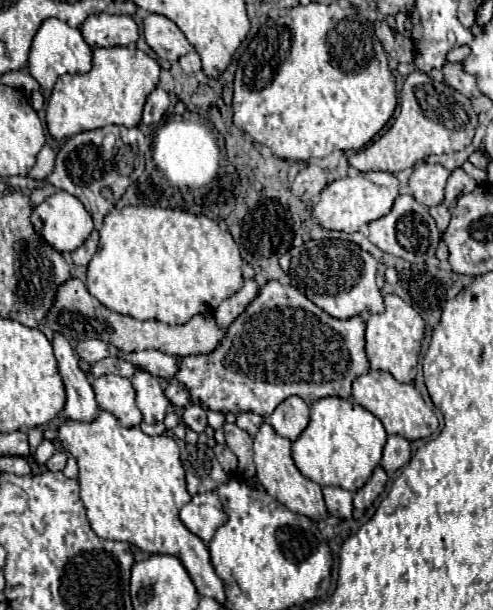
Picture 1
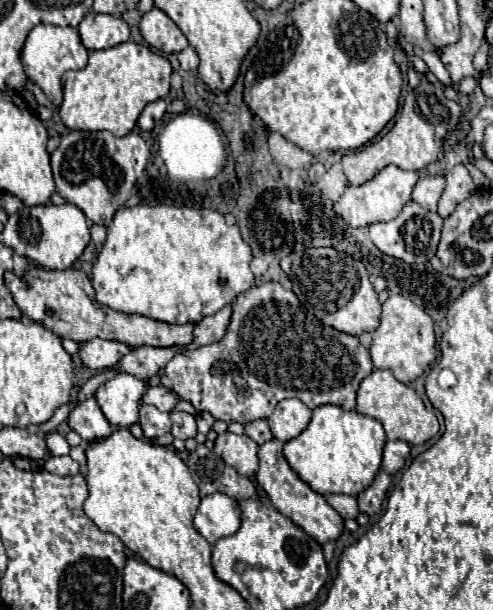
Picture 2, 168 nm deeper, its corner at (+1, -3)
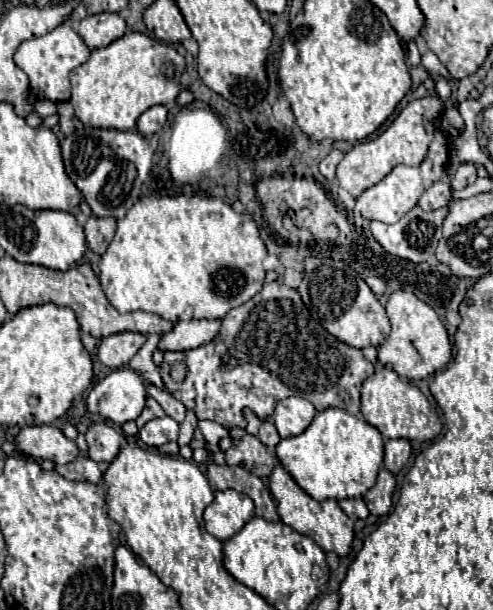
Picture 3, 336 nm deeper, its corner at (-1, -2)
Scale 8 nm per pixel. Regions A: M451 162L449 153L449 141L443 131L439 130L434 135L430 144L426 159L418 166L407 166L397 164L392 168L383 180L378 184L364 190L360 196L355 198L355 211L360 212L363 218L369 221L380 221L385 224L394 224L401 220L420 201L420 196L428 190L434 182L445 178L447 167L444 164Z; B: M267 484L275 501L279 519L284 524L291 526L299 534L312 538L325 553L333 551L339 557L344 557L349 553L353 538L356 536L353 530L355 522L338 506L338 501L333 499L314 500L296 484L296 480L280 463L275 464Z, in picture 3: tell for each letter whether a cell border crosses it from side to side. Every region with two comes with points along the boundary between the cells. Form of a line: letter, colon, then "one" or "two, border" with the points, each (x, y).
A: one
B: one

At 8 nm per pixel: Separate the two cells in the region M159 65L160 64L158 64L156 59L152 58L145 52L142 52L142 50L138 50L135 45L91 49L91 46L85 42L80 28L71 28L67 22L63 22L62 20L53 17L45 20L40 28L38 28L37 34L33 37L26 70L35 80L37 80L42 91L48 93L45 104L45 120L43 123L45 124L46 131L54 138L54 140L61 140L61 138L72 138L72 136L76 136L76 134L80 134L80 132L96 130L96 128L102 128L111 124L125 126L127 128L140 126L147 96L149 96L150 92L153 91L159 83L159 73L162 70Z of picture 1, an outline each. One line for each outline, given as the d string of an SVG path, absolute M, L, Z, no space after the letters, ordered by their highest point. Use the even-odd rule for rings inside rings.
M49 18L41 24L33 37L26 70L37 80L43 92L48 93L64 74L86 74L92 68L94 49L85 42L80 28L71 28L67 22Z
M135 45L94 49L89 72L64 74L48 92L43 121L46 131L54 140L61 140L111 124L127 128L140 126L147 96L159 83L162 70L159 65Z

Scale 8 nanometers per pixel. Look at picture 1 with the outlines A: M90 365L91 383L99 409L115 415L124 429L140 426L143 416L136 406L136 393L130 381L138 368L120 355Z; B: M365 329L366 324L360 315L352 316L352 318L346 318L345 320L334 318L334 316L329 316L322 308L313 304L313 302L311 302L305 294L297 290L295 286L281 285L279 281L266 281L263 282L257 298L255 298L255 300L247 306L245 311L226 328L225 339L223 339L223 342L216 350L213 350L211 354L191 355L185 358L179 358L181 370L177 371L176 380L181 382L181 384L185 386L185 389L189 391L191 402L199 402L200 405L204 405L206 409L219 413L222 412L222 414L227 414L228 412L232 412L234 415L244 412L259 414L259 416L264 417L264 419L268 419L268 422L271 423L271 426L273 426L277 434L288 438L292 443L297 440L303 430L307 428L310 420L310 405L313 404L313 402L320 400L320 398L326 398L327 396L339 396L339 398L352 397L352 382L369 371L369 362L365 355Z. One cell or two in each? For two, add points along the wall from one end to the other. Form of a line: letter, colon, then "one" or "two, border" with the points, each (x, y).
A: two, border (130, 378), (109, 373), (93, 379)
B: two, border (309, 405), (298, 395), (291, 395), (268, 418)

